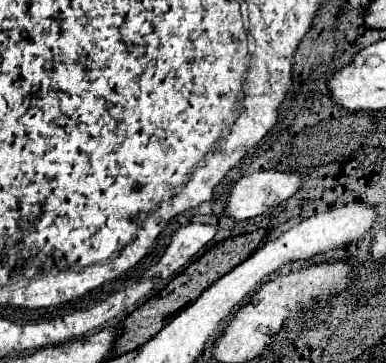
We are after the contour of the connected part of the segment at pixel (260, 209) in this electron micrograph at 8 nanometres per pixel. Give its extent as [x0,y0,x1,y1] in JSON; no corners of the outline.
[225,170,301,220]

